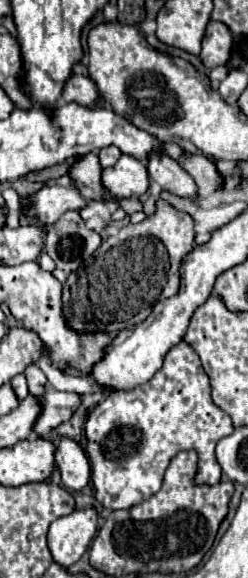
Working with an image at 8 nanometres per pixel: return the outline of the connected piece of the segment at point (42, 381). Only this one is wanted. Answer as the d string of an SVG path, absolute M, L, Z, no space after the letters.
M28 365L28 367L24 369L24 375L26 375L26 383L28 383L30 393L42 395L44 389L46 389L46 383L48 383L46 375L44 375L36 365Z

